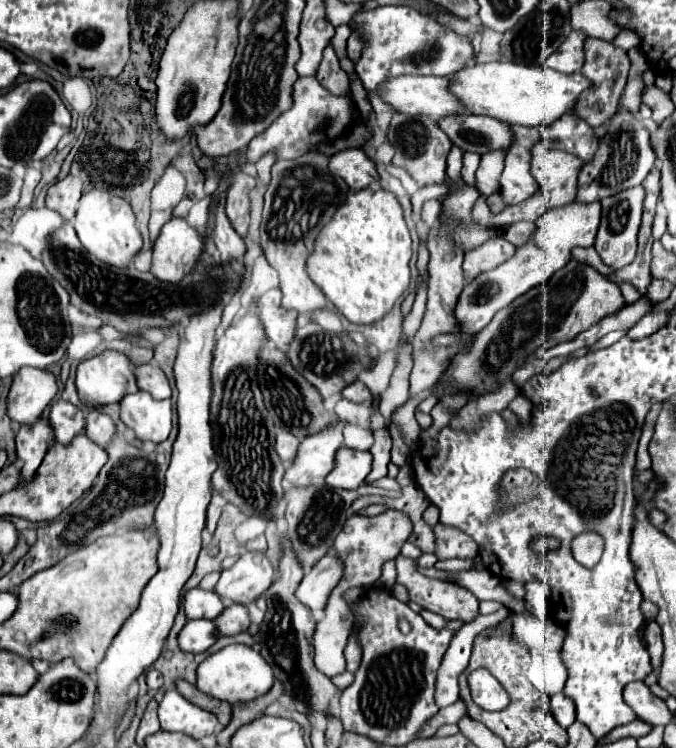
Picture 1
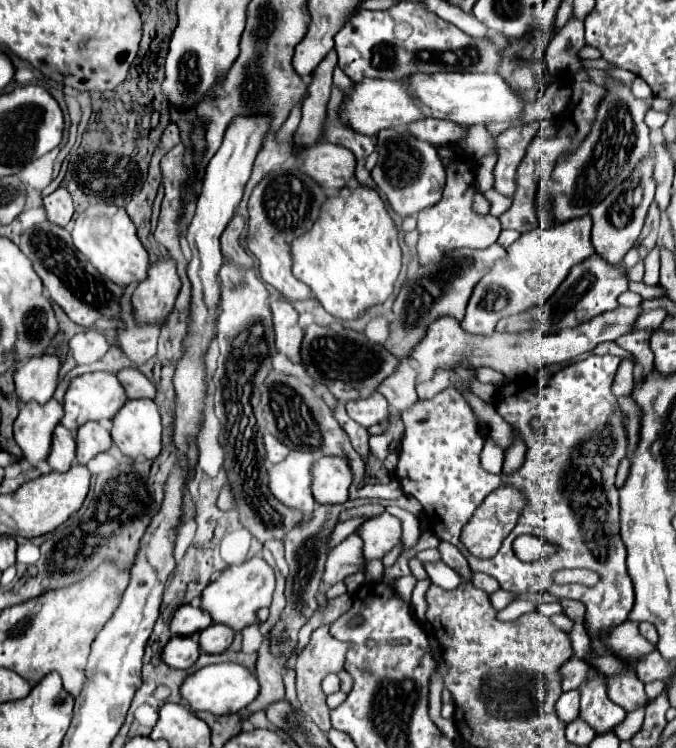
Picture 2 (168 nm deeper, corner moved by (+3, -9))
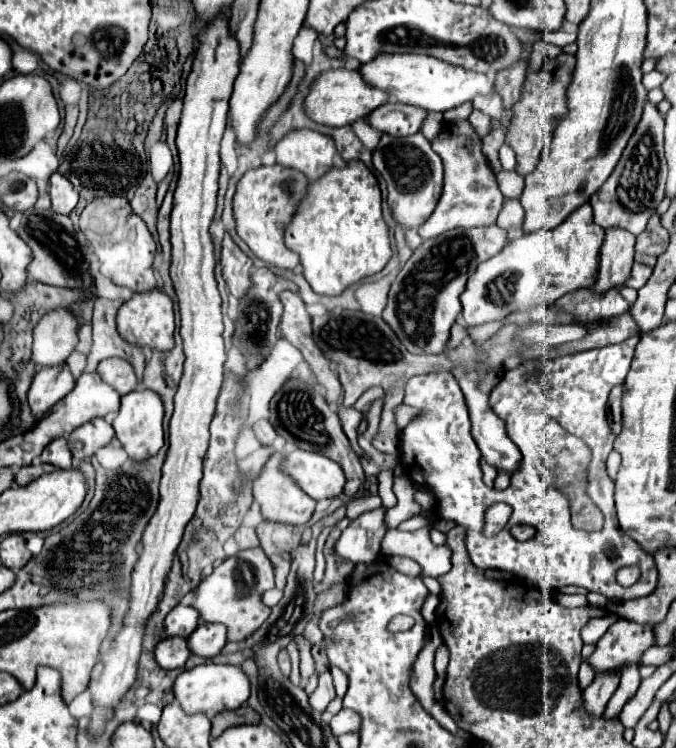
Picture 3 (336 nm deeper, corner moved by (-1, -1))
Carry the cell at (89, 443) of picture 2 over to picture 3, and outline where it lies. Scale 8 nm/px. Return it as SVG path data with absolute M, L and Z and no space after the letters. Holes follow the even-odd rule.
M95 418L83 424L81 428L73 430L69 436L69 448L73 452L73 458L77 460L91 458L101 446L107 446L113 436L115 430L105 418Z

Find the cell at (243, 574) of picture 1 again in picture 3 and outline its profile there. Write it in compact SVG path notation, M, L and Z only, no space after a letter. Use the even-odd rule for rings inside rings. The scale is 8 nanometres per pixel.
M249 548L241 550L237 556L227 558L221 566L213 570L211 576L207 576L197 586L197 598L193 606L199 610L201 620L205 622L221 622L227 626L227 638L237 642L245 640L251 632L255 632L269 616L271 608L267 608L261 602L261 594L265 590L271 590L273 584L273 566L267 558L267 554L261 548Z

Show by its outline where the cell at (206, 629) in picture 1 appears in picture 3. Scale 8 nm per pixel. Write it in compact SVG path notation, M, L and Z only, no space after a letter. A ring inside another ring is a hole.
M179 636L165 638L155 648L155 660L159 662L159 666L163 666L167 670L169 668L181 668L189 656L191 656L191 652L189 652L187 640L179 638Z

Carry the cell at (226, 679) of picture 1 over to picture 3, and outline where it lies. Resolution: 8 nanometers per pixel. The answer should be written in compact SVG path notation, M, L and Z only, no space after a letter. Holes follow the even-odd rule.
M209 662L209 664L201 664L191 670L181 672L175 680L173 694L187 714L189 712L203 712L211 718L213 714L217 714L221 710L235 710L243 702L247 702L247 698L251 694L251 684L249 684L247 674L239 666Z

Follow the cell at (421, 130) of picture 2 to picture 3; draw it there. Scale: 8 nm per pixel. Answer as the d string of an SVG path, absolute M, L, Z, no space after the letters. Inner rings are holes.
M389 102L387 106L379 106L375 114L367 120L373 128L379 132L391 134L391 136L411 136L417 134L423 126L423 120L427 118L427 110L401 104L401 102Z

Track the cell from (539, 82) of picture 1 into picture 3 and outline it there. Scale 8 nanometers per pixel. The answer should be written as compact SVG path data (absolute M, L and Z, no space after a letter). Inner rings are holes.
M387 54L383 58L375 58L367 66L361 66L359 72L367 82L387 90L392 102L403 102L411 106L425 108L429 112L447 112L465 102L473 102L477 96L493 96L495 82L491 76L475 70L467 70L463 66L453 66L443 60L435 60L431 56L419 54Z

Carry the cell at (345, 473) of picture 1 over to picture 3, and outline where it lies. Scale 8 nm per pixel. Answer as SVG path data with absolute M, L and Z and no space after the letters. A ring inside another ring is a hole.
M295 450L287 456L283 466L313 500L335 498L343 492L343 468L319 452Z

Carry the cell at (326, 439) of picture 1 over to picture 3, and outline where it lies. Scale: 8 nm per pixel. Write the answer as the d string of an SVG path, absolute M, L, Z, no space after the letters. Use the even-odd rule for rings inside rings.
M275 452L275 454L269 458L265 470L259 474L259 478L257 478L255 484L253 484L253 496L255 496L255 500L259 502L265 520L285 522L285 524L295 524L295 526L297 526L297 524L305 524L305 522L311 518L311 514L313 514L317 502L315 502L311 496L307 496L307 494L299 488L299 484L283 470L283 462L285 462L285 454L281 454L281 452Z

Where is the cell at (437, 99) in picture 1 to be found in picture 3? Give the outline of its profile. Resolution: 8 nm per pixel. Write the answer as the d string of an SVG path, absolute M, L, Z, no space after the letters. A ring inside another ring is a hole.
M329 70L329 72L323 72L311 86L311 92L305 100L305 110L309 118L313 118L319 124L349 126L357 120L365 120L375 108L387 104L389 100L391 96L387 92L365 82L365 78L357 70L353 72L351 70Z

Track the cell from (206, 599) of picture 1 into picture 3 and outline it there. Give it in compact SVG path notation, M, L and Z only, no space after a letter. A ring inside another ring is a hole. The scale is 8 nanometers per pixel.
M175 606L175 610L171 610L171 614L167 614L165 618L165 630L169 636L181 636L187 638L197 626L199 626L199 610L195 610L193 606Z

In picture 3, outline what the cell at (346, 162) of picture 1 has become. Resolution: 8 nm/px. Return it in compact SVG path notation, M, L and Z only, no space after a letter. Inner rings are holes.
M293 130L275 144L277 164L301 170L315 180L327 174L337 154L335 142L313 130Z

